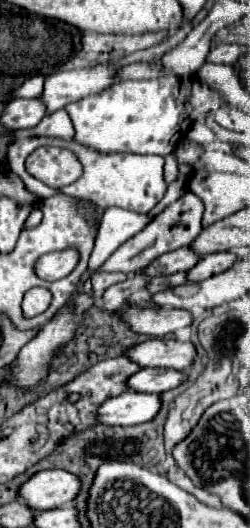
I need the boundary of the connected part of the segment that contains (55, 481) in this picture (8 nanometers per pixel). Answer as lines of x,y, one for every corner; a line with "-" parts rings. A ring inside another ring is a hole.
42,470
20,484
18,498
22,498
34,512
40,512
72,502
78,490
78,476
66,470

